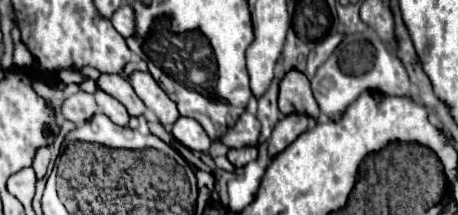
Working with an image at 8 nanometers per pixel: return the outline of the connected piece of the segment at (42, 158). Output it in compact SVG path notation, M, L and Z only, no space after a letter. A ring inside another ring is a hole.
M50 148L38 150L38 154L34 158L34 164L32 164L38 180L44 180L46 178L46 174L48 174L48 162L50 162Z

